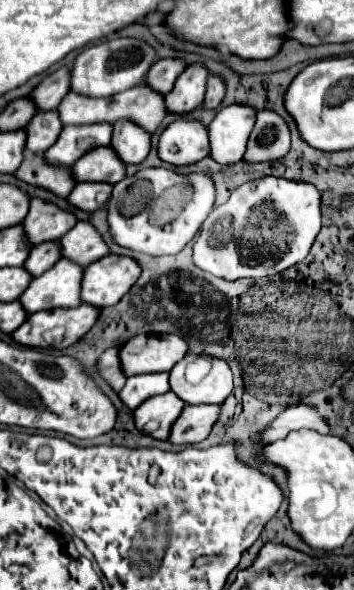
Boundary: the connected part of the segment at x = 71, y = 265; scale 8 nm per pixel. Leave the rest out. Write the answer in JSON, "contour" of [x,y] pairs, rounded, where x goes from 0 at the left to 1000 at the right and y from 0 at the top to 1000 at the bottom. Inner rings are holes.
{"contour":[[[172,437],[127,464],[88,475],[82,488],[54,502],[65,522],[93,532],[110,525],[223,519],[234,458],[240,451],[212,451],[212,444],[189,444],[189,437]]]}

